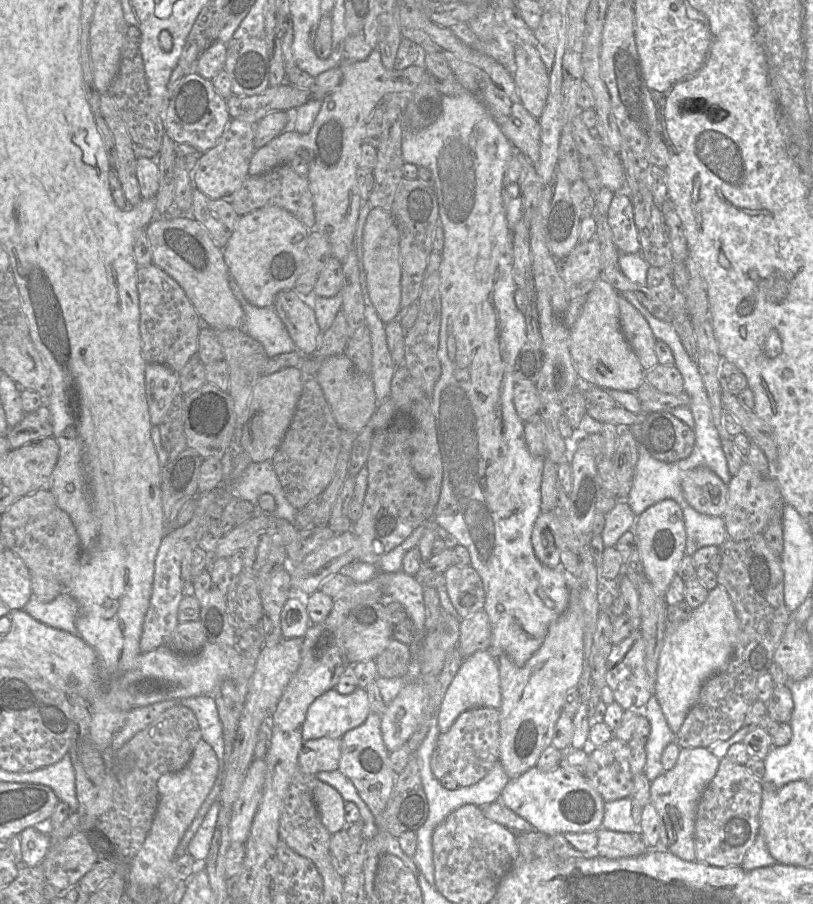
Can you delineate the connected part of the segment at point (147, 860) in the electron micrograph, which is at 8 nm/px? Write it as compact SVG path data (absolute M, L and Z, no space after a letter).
M200 740L192 753L187 766L179 772L162 775L157 781L159 803L151 829L137 854L131 859L127 885L136 883L140 886L156 887L159 885L175 858L175 850L183 835L194 820L199 808L210 793L217 779L219 770L218 758L212 747Z

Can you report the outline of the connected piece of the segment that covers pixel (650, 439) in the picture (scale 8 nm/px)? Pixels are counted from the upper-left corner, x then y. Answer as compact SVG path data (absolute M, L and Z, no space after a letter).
M669 411L655 412L644 415L642 443L655 459L675 463L692 453L695 432Z

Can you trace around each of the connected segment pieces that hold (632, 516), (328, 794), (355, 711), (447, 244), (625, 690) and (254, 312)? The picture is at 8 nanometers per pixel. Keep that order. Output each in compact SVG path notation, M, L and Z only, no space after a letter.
M618 500L606 514L605 527L601 533L605 547L615 547L620 537L634 529L637 516L626 500Z
M314 778L312 793L321 821L326 829L332 835L345 829L345 801L339 792L330 785Z
M365 688L342 695L331 689L316 698L308 707L302 726L304 741L318 738L341 738L367 719L371 713Z
M465 92L457 96L443 95L443 113L440 118L423 130L413 130L406 126L402 137L402 157L405 163L428 168L434 179L439 208L439 219L444 230L444 248L441 252L440 293L442 318L439 335L438 359L441 364L441 375L430 396L431 410L435 417L437 441L443 467L443 479L439 501L434 511L434 521L454 536L458 544L465 546L470 554L470 565L482 579L485 590L485 605L491 628L491 651L494 654L507 655L517 666L524 666L542 646L549 628L566 610L570 599L570 589L567 585L565 570L551 569L542 565L534 554L531 535L534 524L541 512L541 482L544 469L544 457L533 456L527 447L524 437L524 421L518 416L513 403L515 385L514 364L522 347L528 342L526 335L525 315L516 306L514 294L517 290L513 279L513 247L512 231L506 219L503 202L503 183L515 149L501 131L486 107L471 93Z
M640 630L632 631L626 639L613 645L607 659L605 681L613 692L614 701L624 710L643 710L654 695L656 681L647 674L645 641Z
M230 278L229 283L245 313L243 329L263 345L267 356L270 358L296 351L295 343L274 308L257 307L251 304L233 278Z

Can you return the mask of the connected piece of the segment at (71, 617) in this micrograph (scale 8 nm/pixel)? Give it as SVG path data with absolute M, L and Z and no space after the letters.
M66 591L47 603L30 599L23 610L35 620L50 627L70 633L77 631L78 605L73 596Z

